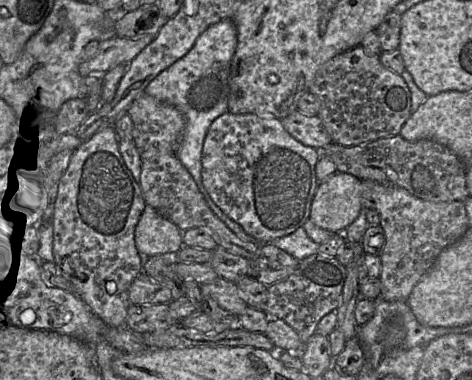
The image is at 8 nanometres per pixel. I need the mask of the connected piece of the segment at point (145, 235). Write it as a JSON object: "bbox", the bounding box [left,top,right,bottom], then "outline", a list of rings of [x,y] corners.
{"bbox":[135,204,183,257],"outline":[[[146,204],[135,228],[135,243],[143,257],[176,256],[183,244],[183,231],[156,208]]]}

